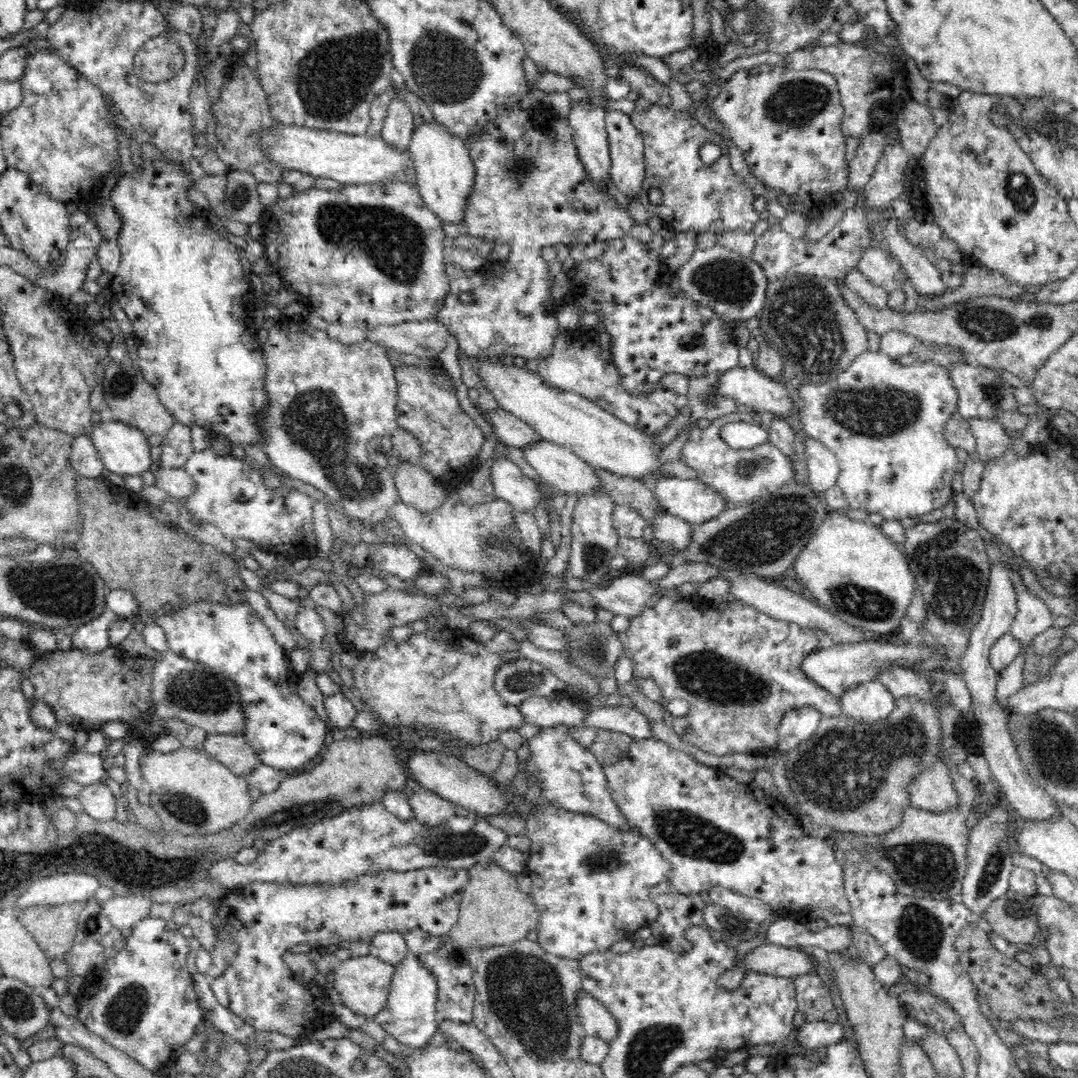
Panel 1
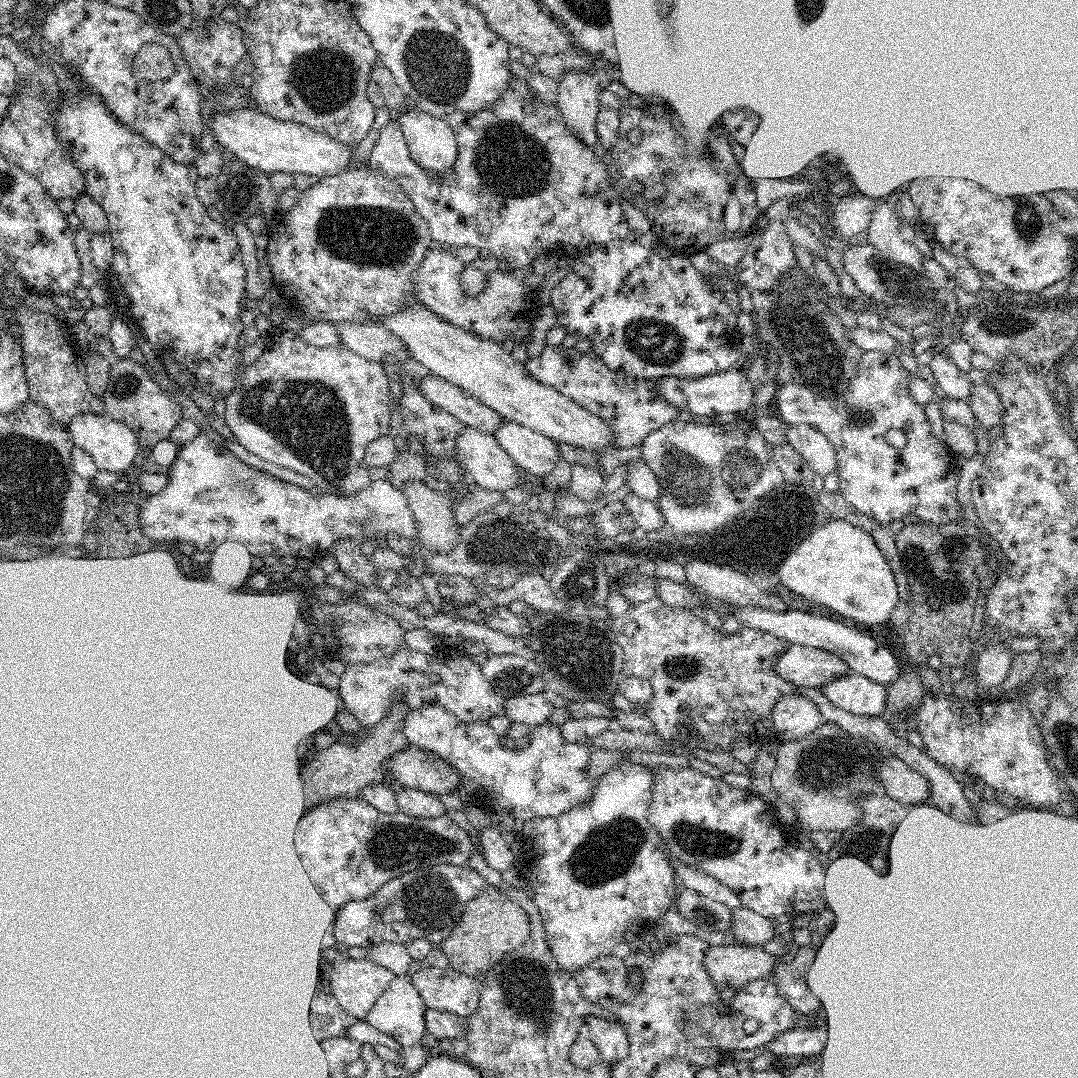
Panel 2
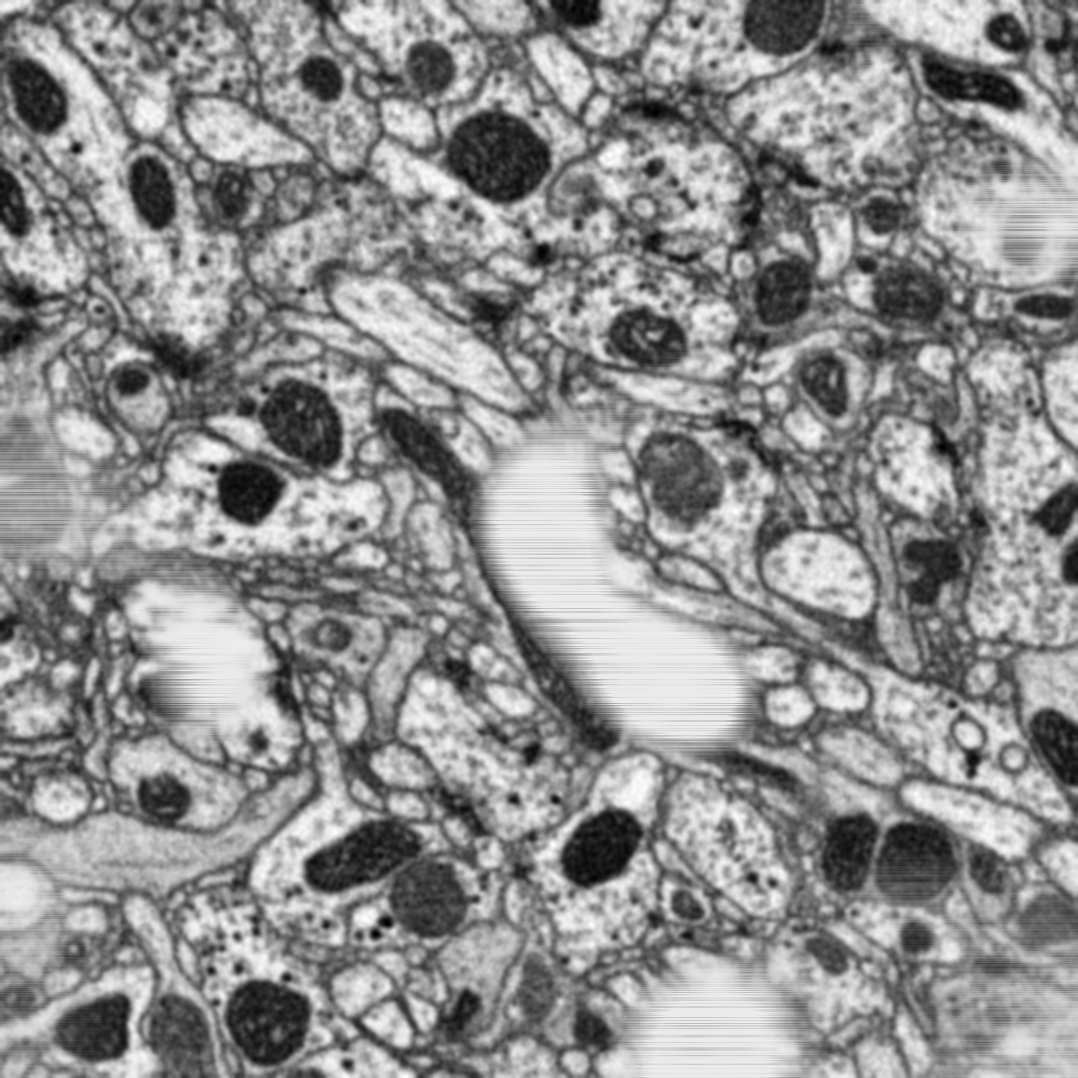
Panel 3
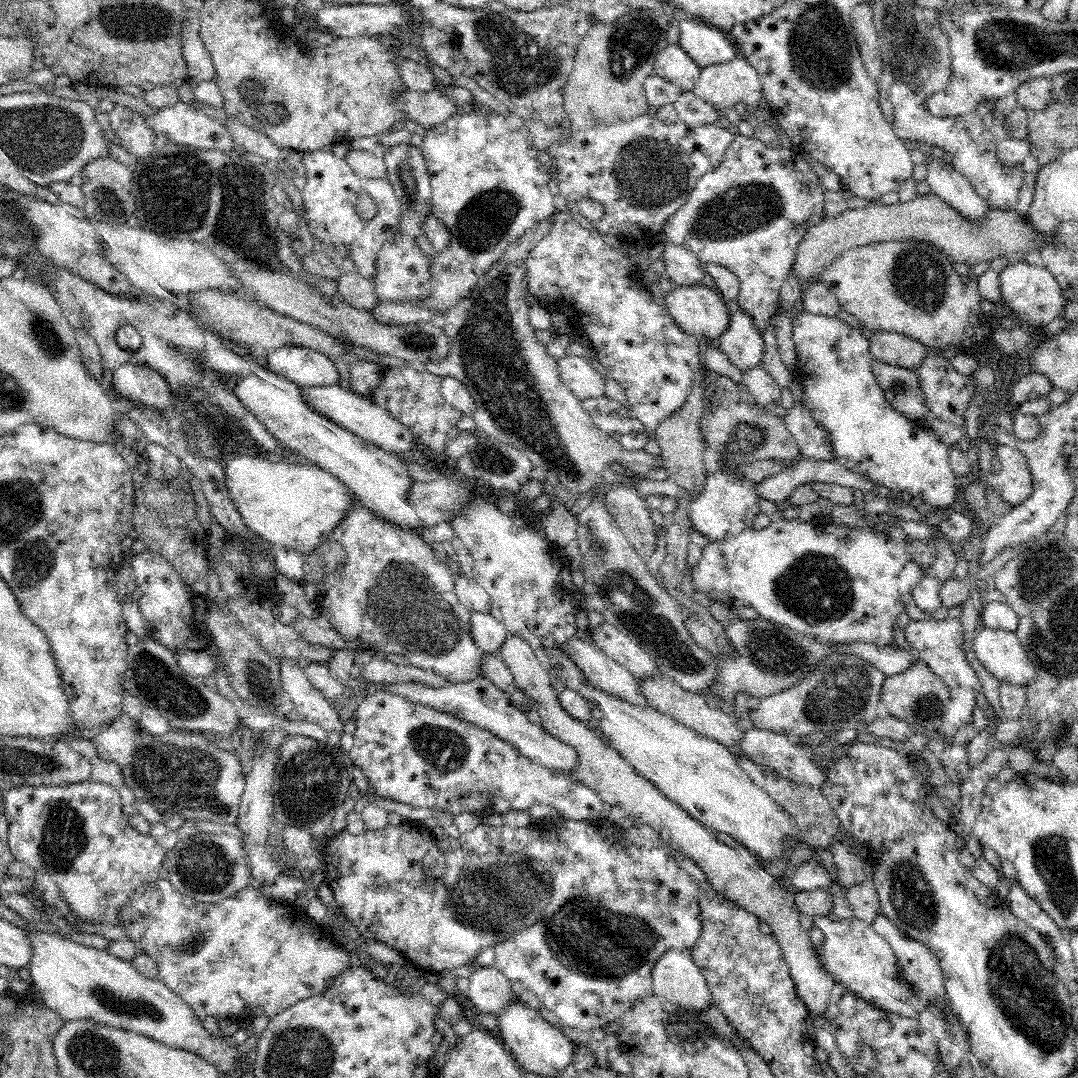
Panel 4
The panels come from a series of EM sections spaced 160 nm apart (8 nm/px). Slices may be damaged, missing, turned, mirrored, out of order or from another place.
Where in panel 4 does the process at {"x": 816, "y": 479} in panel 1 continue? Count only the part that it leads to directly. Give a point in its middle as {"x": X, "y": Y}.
{"x": 311, "y": 704}

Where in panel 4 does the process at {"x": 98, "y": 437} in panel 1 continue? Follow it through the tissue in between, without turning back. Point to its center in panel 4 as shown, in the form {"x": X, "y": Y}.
{"x": 1000, "y": 652}

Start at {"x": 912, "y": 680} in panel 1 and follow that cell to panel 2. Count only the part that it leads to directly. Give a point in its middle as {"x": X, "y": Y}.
{"x": 863, "y": 655}

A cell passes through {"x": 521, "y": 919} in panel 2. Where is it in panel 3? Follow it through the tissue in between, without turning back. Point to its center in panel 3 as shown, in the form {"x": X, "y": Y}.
{"x": 475, "y": 964}

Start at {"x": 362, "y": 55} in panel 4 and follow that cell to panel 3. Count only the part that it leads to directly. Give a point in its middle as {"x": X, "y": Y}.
{"x": 826, "y": 979}

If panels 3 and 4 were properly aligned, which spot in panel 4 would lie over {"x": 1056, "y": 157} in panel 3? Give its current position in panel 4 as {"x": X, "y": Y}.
{"x": 20, "y": 914}

